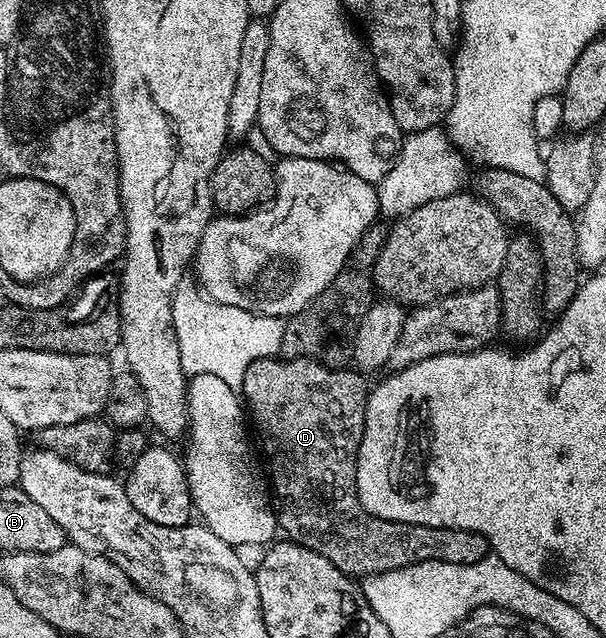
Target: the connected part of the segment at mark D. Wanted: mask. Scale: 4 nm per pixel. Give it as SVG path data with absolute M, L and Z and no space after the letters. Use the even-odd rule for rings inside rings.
M311 357L259 359L247 371L249 379L269 379L269 383L273 383L273 387L261 387L261 391L253 395L253 408L248 414L257 411L255 419L261 419L261 427L265 427L265 433L259 439L265 445L264 458L273 455L267 471L271 476L271 491L275 496L277 522L280 530L286 531L289 534L286 536L292 542L327 557L331 565L350 577L387 573L410 567L419 561L441 559L455 565L475 565L489 556L491 548L487 537L478 531L387 521L369 515L367 509L363 509L357 492L357 454L365 432L365 400L369 398L371 387L362 372L346 369L335 373L323 371L321 367L312 365ZM285 379L305 379L305 383L297 383L297 387L285 387ZM309 379L321 379L321 387L313 387L313 391L309 391ZM333 379L357 379L357 391L353 391L353 395L333 395L333 387L325 387L325 383L333 383Z

